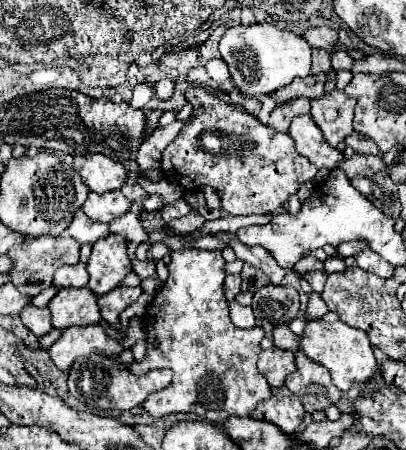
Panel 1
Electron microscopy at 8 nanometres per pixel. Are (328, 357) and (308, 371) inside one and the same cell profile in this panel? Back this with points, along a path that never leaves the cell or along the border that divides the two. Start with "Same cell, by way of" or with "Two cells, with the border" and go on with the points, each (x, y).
Two cells, with the border (299, 351), (302, 351), (310, 360), (328, 369), (332, 382), (336, 385), (336, 388), (343, 392)

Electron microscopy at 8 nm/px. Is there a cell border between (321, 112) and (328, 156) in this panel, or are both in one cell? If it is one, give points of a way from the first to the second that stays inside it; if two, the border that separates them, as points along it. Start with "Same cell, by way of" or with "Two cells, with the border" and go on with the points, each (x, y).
Two cells, with the border (309, 114), (324, 133), (328, 144), (337, 147)

